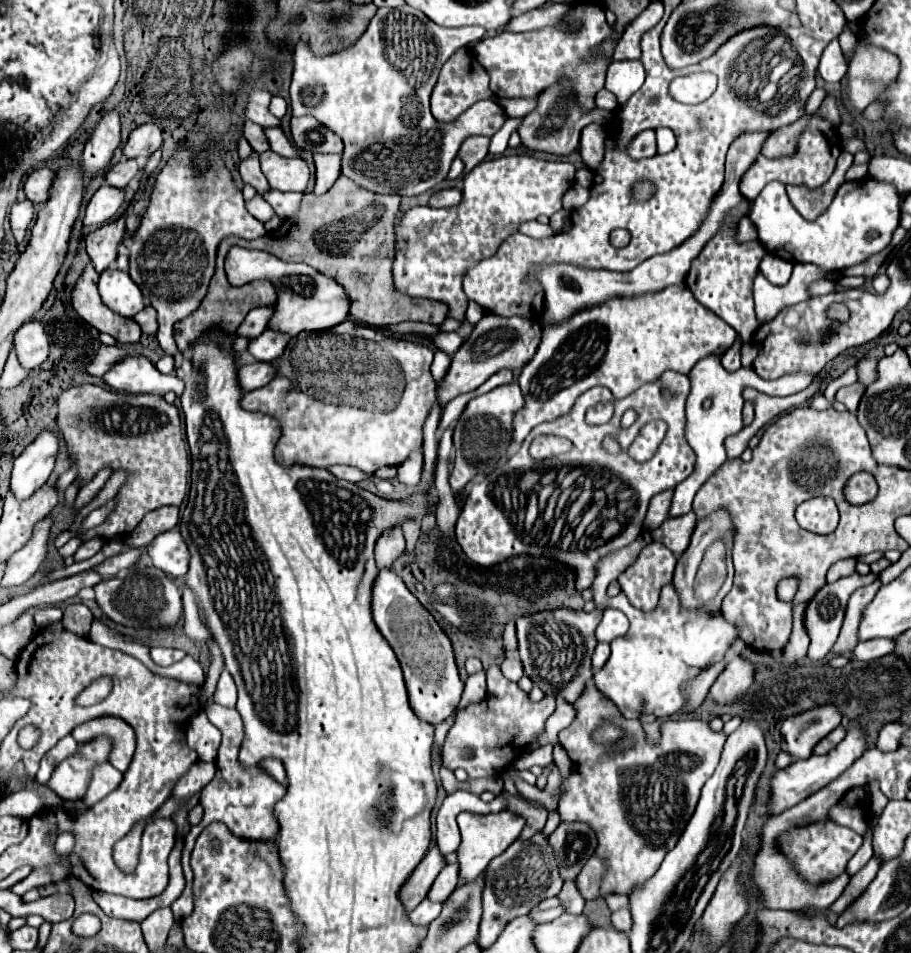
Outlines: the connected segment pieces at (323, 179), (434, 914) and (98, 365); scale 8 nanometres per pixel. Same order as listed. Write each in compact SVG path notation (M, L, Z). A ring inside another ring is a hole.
M314 154L316 162L316 194L328 192L342 172L342 154Z
M430 898L422 900L418 908L414 908L410 912L410 920L414 924L430 924L434 918L438 918L438 914L442 912L442 904L438 902L430 902Z
M102 346L92 362L86 366L86 370L92 374L92 376L104 376L114 364L118 364L122 358L130 356L124 348L118 348L118 346Z

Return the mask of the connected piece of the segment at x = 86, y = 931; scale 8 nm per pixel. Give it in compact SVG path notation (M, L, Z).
M82 914L74 920L72 928L78 936L94 936L100 930L100 920L94 914Z

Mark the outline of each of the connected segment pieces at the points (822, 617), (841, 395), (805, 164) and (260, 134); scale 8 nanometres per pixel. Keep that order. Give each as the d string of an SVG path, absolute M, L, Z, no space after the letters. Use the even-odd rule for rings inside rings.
M854 572L854 574L846 576L846 578L840 578L838 582L828 584L822 590L818 590L818 594L812 598L812 602L810 602L808 610L806 610L806 618L804 618L804 624L806 624L806 630L808 630L808 636L810 636L810 648L808 648L810 662L820 662L820 660L826 658L826 654L830 652L830 648L834 646L834 642L836 642L836 638L840 634L850 594L854 590L862 588L862 586L868 586L870 582L874 582L874 578L878 578L878 574L874 574L874 572L870 572L868 576L862 576L862 574Z
M852 384L852 386L846 386L846 388L840 388L838 394L836 394L836 400L842 402L842 404L848 408L848 412L856 412L860 398L862 398L862 390L860 390L858 384Z
M810 118L806 130L802 130L802 136L798 136L798 146L796 146L796 152L786 156L786 158L766 158L764 154L760 154L754 164L748 166L748 170L744 172L742 180L740 180L740 192L742 196L746 198L742 208L740 208L740 216L746 216L748 210L750 210L750 202L748 200L754 200L762 188L772 182L772 180L778 180L782 184L804 184L808 188L816 188L816 186L822 186L834 172L834 166L836 166L836 158L840 154L840 148L838 148L838 142L832 140L832 148L830 148L830 142L828 142L828 134L834 136L836 130L834 126L830 126L828 122L824 122L822 118Z
M246 120L244 124L244 138L250 142L250 146L254 148L256 154L262 154L264 150L270 150L270 144L266 142L266 134L262 128L258 128L254 122Z

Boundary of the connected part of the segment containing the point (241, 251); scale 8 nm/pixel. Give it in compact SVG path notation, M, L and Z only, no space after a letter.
M232 246L226 256L226 276L228 276L228 282L234 286L242 286L244 282L252 282L258 278L268 278L276 286L276 294L278 294L276 312L268 328L286 332L290 336L298 336L300 332L330 330L336 324L348 320L350 316L350 296L346 294L346 290L342 290L338 282L334 282L332 278L326 278L324 274L320 274L308 264L282 262L268 252Z

